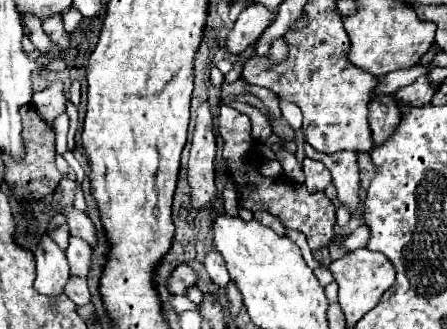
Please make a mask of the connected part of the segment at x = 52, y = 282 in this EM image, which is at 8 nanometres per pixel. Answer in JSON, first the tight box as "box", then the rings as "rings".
{"box":[33,236,71,296],"rings":[[[41,236],[35,252],[35,262],[37,262],[37,278],[33,284],[35,290],[47,296],[65,294],[65,286],[71,278],[69,262],[63,250],[51,238]]]}

